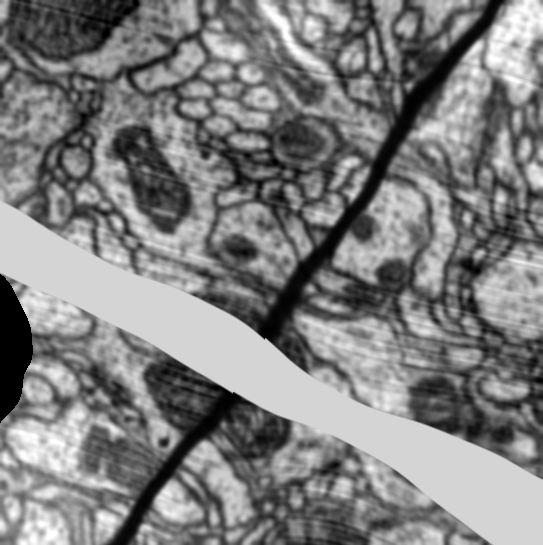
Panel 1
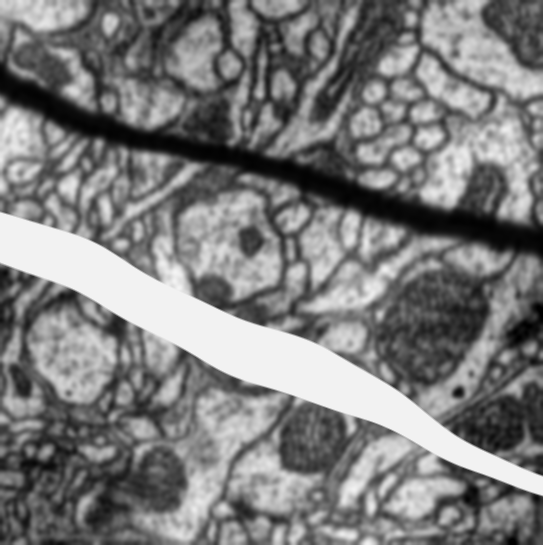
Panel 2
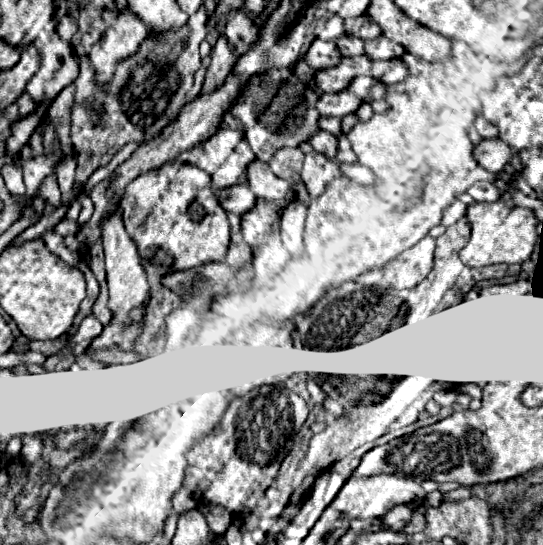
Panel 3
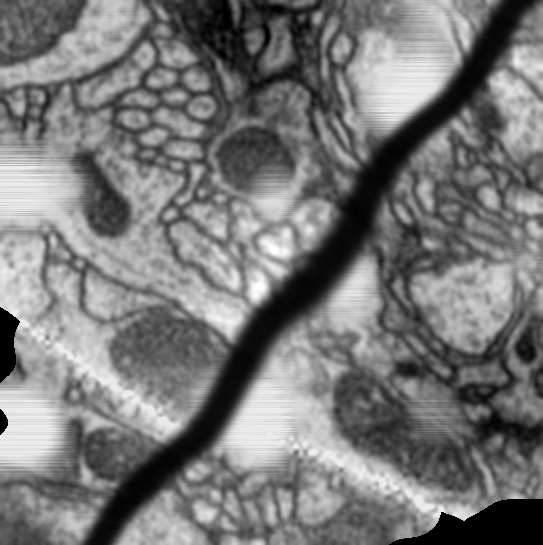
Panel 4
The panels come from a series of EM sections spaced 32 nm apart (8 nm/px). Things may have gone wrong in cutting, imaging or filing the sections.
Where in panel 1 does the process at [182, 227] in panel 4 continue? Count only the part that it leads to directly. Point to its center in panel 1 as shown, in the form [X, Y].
[250, 238]

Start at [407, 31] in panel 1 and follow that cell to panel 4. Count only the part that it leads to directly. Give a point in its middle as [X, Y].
[340, 51]

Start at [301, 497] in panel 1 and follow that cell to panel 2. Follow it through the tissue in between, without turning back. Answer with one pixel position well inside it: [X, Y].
[278, 532]

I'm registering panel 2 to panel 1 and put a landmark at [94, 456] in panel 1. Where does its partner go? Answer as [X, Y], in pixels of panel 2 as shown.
[535, 417]

